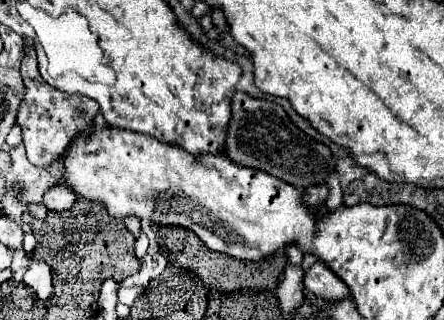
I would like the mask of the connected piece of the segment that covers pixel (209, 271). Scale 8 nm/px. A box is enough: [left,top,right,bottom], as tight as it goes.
[153,225,287,295]

